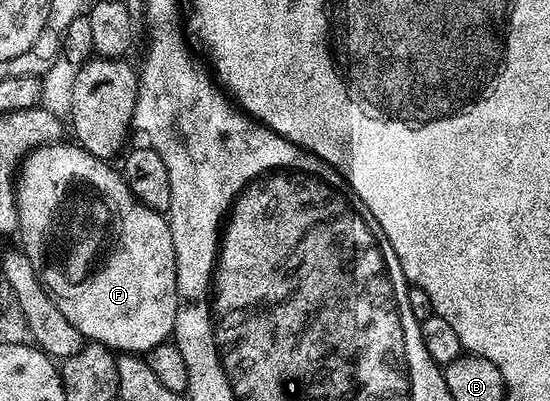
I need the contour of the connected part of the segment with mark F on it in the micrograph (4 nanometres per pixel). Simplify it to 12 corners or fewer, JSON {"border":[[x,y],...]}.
{"border":[[75,143],[25,156],[22,252],[82,337],[176,328],[168,218]]}

